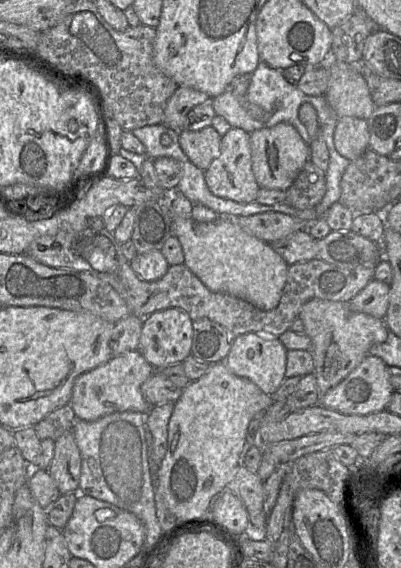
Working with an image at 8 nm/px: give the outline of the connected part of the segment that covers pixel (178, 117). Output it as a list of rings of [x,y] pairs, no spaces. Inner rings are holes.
[[[179,86],[166,103],[163,124],[176,130],[183,129],[191,109],[209,100],[212,98],[204,92]]]

